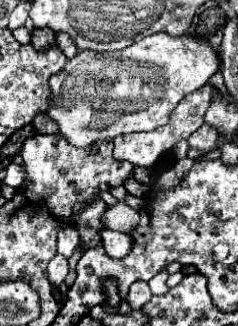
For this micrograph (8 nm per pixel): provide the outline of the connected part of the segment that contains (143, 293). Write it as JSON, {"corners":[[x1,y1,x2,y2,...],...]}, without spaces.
{"corners":[[145,281,131,285,129,297,127,297,127,303,131,309,141,309,149,299,151,299,151,291,149,291,149,285]]}

